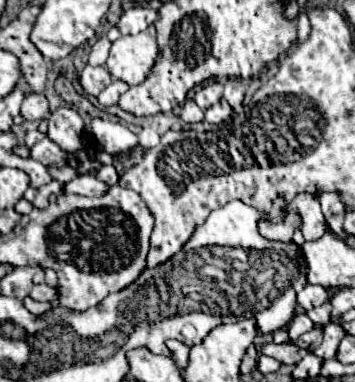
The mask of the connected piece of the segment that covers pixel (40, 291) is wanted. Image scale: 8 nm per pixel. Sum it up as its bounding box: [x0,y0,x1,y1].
[29,283,57,301]

